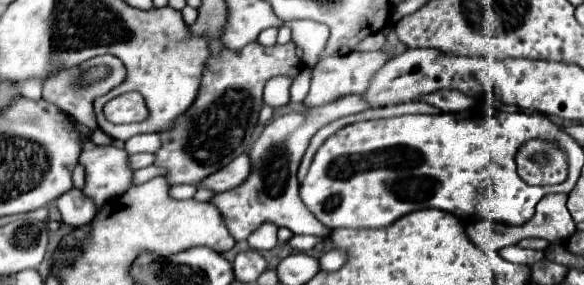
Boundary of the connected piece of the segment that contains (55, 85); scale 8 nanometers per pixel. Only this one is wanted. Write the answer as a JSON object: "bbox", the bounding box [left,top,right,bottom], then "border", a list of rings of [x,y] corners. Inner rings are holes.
{"bbox":[43,55,127,131],"border":[[[111,55],[93,57],[93,59],[89,59],[89,61],[81,63],[81,65],[77,65],[75,69],[73,69],[73,67],[71,67],[71,69],[61,69],[61,71],[57,71],[53,77],[49,77],[47,83],[45,83],[45,87],[43,87],[43,97],[45,97],[49,103],[53,103],[53,105],[57,105],[59,109],[63,109],[67,115],[71,115],[77,123],[85,125],[89,131],[95,131],[95,129],[97,129],[97,121],[95,121],[95,113],[93,113],[93,101],[95,101],[95,97],[105,95],[105,93],[109,93],[113,87],[121,85],[121,83],[125,81],[125,75],[127,75],[125,65],[123,65],[117,57],[111,57]],[[95,65],[109,65],[109,67],[111,67],[111,77],[109,77],[109,79],[103,79],[103,81],[99,81],[99,83],[95,83],[95,85],[75,86],[80,83],[80,76],[83,74],[83,71],[89,69],[89,67],[95,67]]]}

